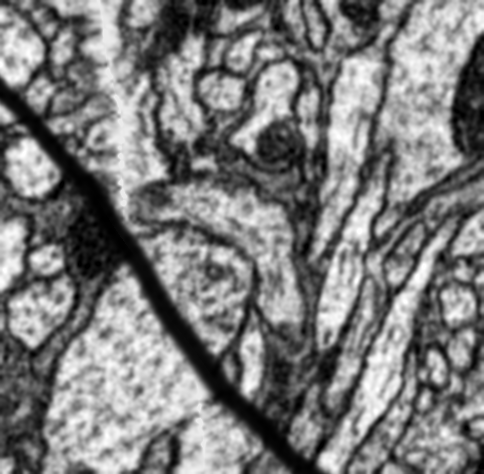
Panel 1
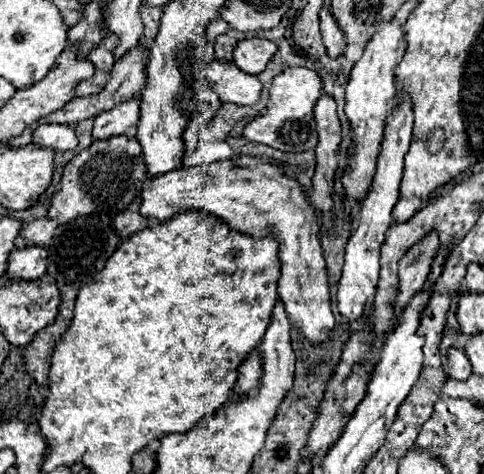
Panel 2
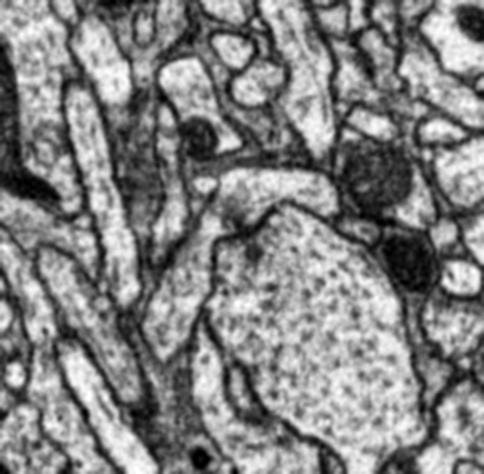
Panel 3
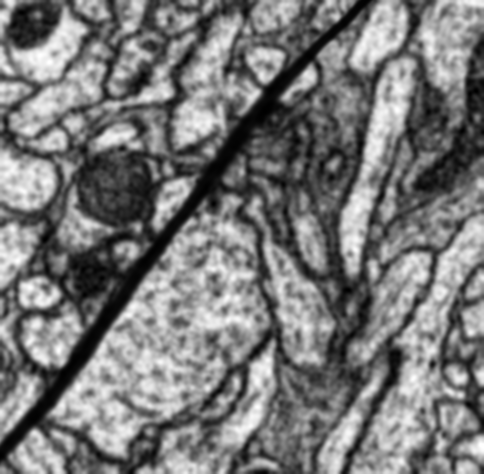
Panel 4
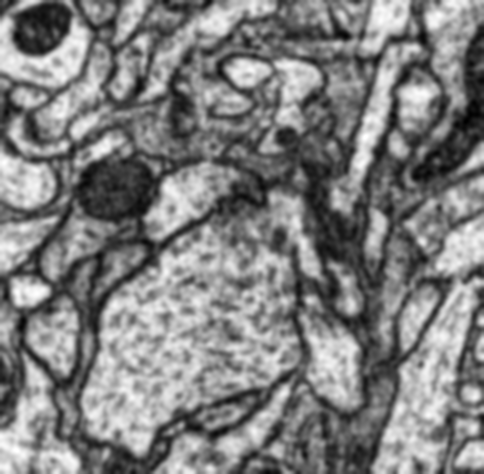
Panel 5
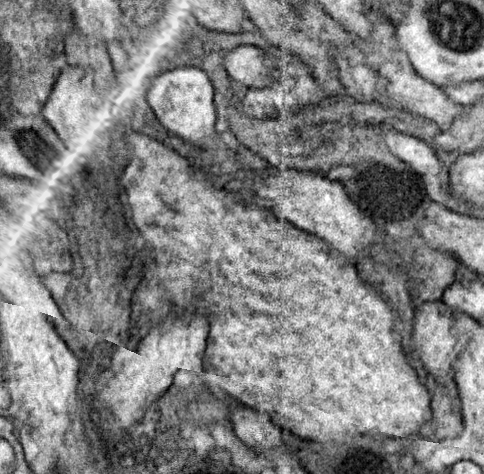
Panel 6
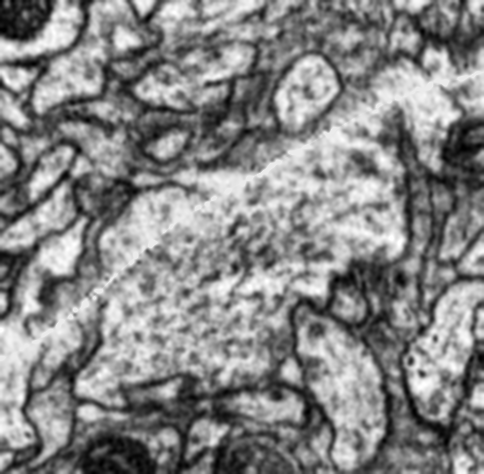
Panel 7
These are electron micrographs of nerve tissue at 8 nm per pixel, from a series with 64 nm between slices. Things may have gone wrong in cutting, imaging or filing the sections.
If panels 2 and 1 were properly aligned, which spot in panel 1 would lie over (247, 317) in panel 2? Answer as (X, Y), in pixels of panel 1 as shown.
(224, 329)

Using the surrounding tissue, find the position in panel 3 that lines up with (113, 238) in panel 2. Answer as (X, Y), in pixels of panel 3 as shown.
(369, 236)

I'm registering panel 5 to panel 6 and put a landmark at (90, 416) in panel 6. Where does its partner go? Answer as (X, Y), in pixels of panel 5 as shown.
(385, 420)

